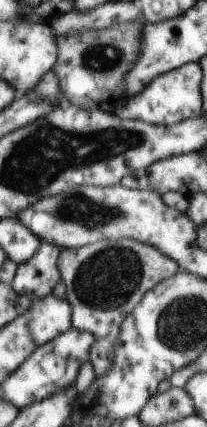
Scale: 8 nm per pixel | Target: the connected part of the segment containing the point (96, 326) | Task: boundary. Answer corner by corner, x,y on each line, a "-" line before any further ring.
133,239
103,240
82,247
60,249
56,265
60,280
65,285
65,299
73,308
70,317
71,324
77,330
90,332
95,337
94,344
90,346
88,360
97,379
112,367
114,344
118,340
118,334
121,333
123,319
135,308
149,289
153,289
159,281
173,277
180,269
178,263
170,256
164,255
158,247

